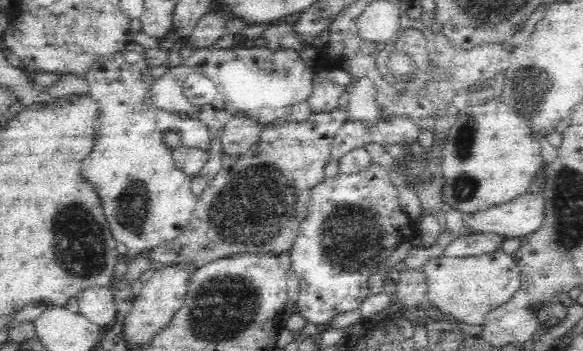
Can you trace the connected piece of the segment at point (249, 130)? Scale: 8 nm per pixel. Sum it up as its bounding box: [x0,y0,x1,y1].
[220,116,262,160]

